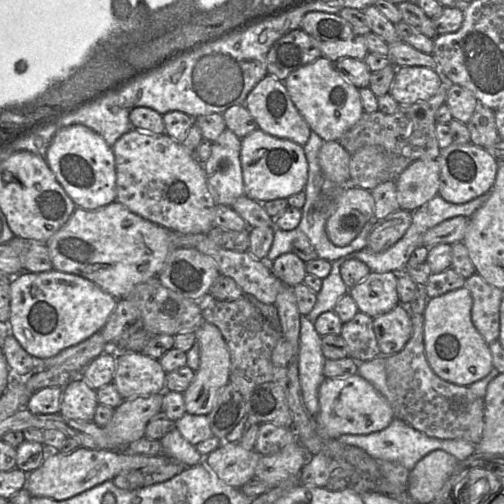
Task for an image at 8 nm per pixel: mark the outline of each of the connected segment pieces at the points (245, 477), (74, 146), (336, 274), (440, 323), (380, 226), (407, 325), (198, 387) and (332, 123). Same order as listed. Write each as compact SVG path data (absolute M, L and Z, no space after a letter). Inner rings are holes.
M223 441L222 445L210 452L204 460L219 479L229 486L241 488L255 478L260 457L255 450L248 451L239 443Z
M80 124L60 129L47 150L46 161L77 207L96 210L116 201L115 156L112 147L92 129Z
M348 254L331 262L331 271L327 277L322 279L322 287L317 293L316 303L307 315L313 324L322 313L333 311L337 301L348 293L349 288L341 277L340 268L343 263L349 260L352 260L352 258L349 258Z
M466 287L429 298L424 311L424 345L427 361L443 380L470 386L494 368L489 344L472 323L473 299Z
M402 209L383 219L374 220L374 226L369 232L365 249L374 253L388 249L405 234L411 221L411 212Z
M398 304L391 311L373 319L373 329L383 356L400 352L413 334L411 313Z
M203 322L195 330L195 334L200 348L200 366L183 393L185 411L192 415L208 415L216 403L218 393L229 383L230 354L220 330L215 325Z
M325 57L290 73L283 83L300 115L324 141L338 141L364 113L359 89L344 79L335 64Z

